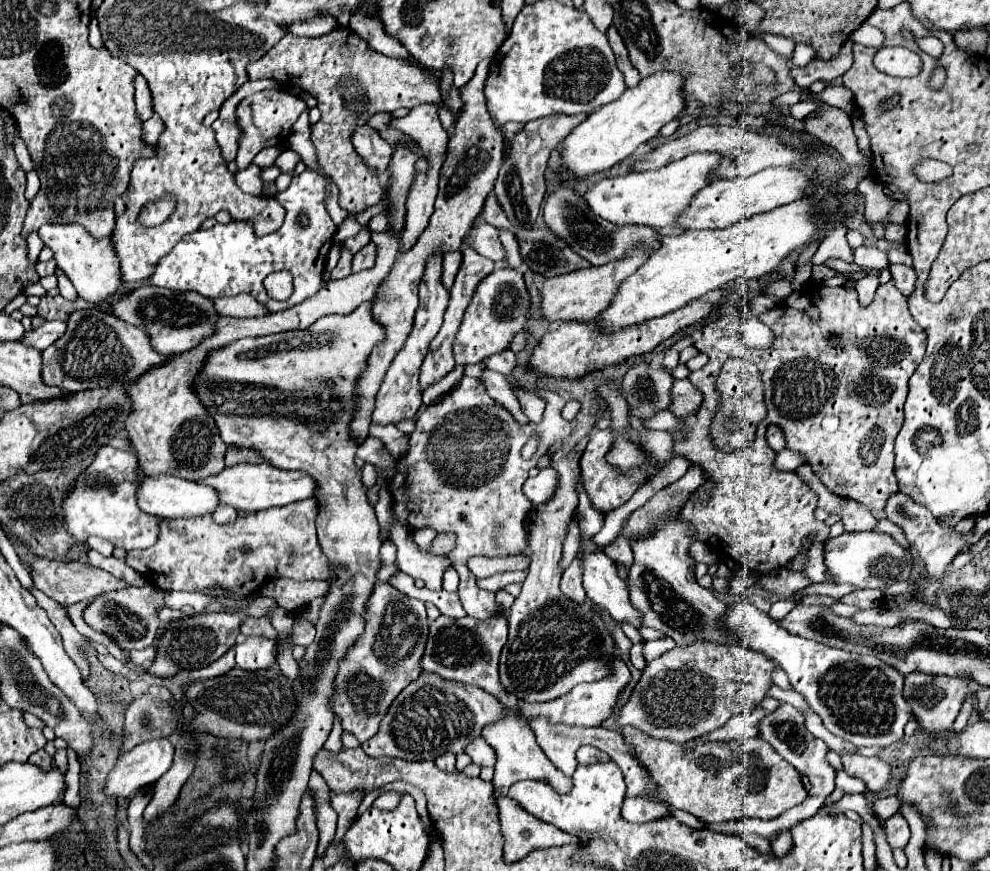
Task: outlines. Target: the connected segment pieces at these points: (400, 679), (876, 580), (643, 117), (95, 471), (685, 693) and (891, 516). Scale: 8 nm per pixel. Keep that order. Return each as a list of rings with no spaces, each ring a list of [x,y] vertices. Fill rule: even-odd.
[[[376,583],[366,603],[364,633],[346,651],[344,661],[338,663],[334,697],[330,697],[330,707],[342,717],[344,731],[354,733],[358,741],[366,741],[378,731],[378,723],[394,697],[410,681],[418,679],[426,635],[428,617],[424,603],[400,593],[388,583]]]
[[[862,531],[862,533],[842,533],[838,537],[824,541],[824,563],[828,569],[828,579],[834,585],[850,583],[858,589],[882,589],[896,581],[906,581],[912,571],[910,557],[906,549],[886,533]]]
[[[662,71],[644,77],[636,87],[626,89],[616,101],[594,111],[562,141],[562,165],[566,165],[578,177],[588,177],[606,171],[630,157],[640,143],[654,139],[666,123],[682,115],[682,111],[686,109],[684,81],[684,73]]]
[[[110,445],[100,447],[96,459],[80,473],[70,491],[62,497],[60,507],[64,529],[78,543],[84,543],[88,537],[96,535],[126,551],[148,549],[154,545],[154,541],[158,541],[158,521],[162,519],[150,517],[138,509],[138,477],[142,475],[144,473],[138,469],[138,457],[134,457],[134,451],[120,451]]]
[[[708,641],[676,645],[662,657],[646,663],[616,723],[620,729],[630,725],[654,739],[686,743],[720,729],[730,719],[730,714],[735,714],[736,707],[741,707],[742,712],[758,706],[768,697],[770,677],[776,667],[778,663],[770,661],[766,655],[738,645],[726,647]]]
[[[894,493],[894,497],[888,497],[886,501],[886,507],[884,507],[884,513],[888,517],[888,521],[892,521],[894,525],[898,525],[902,531],[904,531],[904,537],[908,539],[908,553],[912,557],[912,561],[922,561],[924,569],[914,575],[914,589],[908,593],[908,597],[918,597],[918,601],[926,603],[926,605],[934,605],[938,607],[938,589],[940,589],[940,581],[942,581],[942,575],[944,575],[944,569],[946,565],[958,555],[958,551],[970,543],[974,531],[968,531],[968,533],[958,533],[956,529],[952,527],[944,527],[940,523],[934,521],[932,513],[914,503],[910,497],[906,497],[904,493]]]

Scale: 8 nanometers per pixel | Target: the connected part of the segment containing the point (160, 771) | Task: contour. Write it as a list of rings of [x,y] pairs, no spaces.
[[[164,737],[164,739],[154,739],[154,741],[146,741],[146,743],[140,743],[136,745],[132,751],[128,753],[122,753],[118,757],[118,763],[116,767],[112,769],[112,773],[108,775],[106,779],[106,795],[110,797],[132,797],[140,787],[146,787],[146,785],[154,785],[174,763],[174,745]]]

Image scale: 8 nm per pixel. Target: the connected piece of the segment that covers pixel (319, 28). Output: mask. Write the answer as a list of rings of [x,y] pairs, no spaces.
[[[318,15],[306,23],[294,23],[288,27],[288,31],[297,36],[319,37],[338,29],[338,21],[328,15]]]

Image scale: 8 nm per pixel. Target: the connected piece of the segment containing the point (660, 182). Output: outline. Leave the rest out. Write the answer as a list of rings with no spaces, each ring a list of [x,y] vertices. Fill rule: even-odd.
[[[692,153],[690,157],[678,159],[662,169],[602,179],[586,189],[584,199],[598,217],[614,221],[616,225],[638,223],[648,227],[674,227],[678,223],[678,213],[690,205],[694,193],[714,181],[714,169],[718,169],[720,163],[720,153]]]

